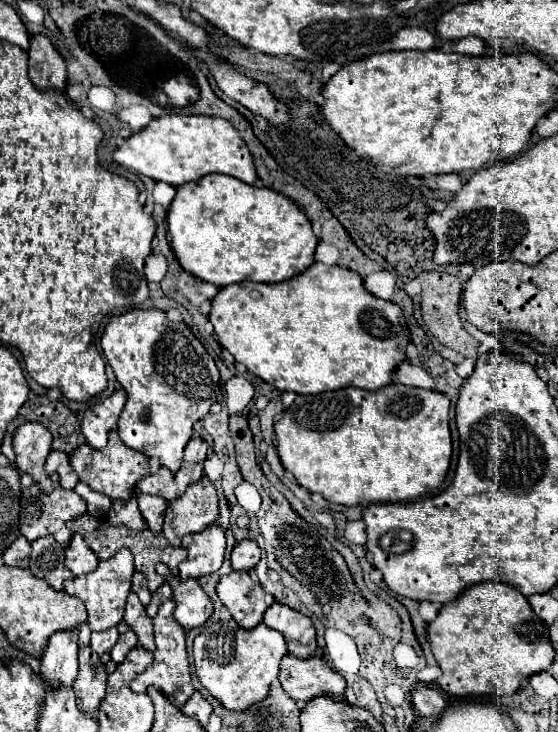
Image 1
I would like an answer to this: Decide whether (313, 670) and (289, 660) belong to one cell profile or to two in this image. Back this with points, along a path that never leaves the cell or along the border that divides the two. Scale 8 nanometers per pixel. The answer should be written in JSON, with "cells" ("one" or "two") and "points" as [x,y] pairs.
{"cells":"one","points":[[301,667]]}

